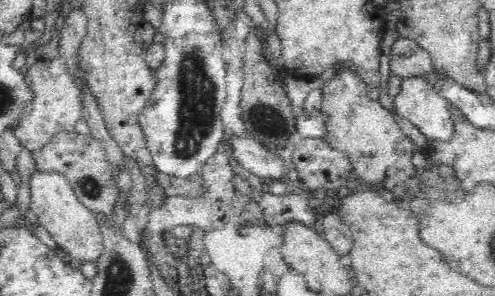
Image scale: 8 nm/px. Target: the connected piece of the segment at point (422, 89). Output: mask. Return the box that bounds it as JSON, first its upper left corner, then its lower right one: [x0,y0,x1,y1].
[394,76,455,142]

